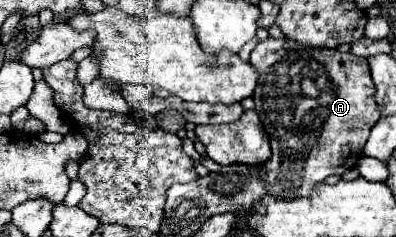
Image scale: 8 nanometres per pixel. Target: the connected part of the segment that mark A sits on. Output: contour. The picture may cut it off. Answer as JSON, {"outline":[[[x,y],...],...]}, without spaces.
{"outline":[[[266,39],[252,51],[250,63],[258,71],[258,85],[254,89],[256,113],[272,145],[272,157],[266,163],[266,175],[262,179],[272,195],[308,197],[312,187],[328,175],[342,175],[346,169],[356,167],[370,129],[380,119],[370,67],[364,57],[336,49],[302,47],[292,39]]]}

